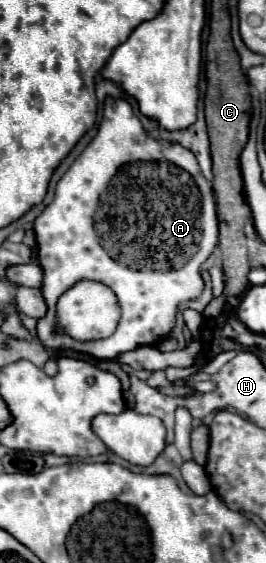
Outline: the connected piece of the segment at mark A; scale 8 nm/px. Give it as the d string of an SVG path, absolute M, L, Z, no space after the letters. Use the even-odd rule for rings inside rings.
M106 98L104 102L104 112L102 112L102 120L100 120L100 126L98 126L98 134L94 136L94 140L84 148L84 152L74 160L74 164L66 170L66 174L60 178L58 186L56 186L56 196L54 200L42 210L42 214L34 220L34 234L36 234L36 248L38 248L38 264L42 266L44 270L44 280L42 280L42 296L46 300L47 313L43 318L38 320L36 324L36 330L38 330L38 338L42 342L42 346L46 350L74 350L74 352L82 352L82 354L88 354L92 358L98 358L98 360L114 360L118 354L122 352L128 352L128 350L134 350L134 348L140 348L140 346L150 346L150 344L158 344L166 338L170 338L170 332L172 328L176 326L176 314L178 314L178 304L180 302L188 302L188 300L194 300L202 294L204 290L204 280L200 276L200 264L212 254L216 242L218 242L218 218L216 218L216 198L214 198L214 190L212 190L212 184L202 176L200 172L200 166L194 158L194 154L186 148L182 148L180 144L162 144L162 142L156 142L154 138L150 138L140 122L140 118L136 114L132 114L132 106L124 100L124 98ZM76 280L98 280L98 282L104 282L106 286L112 286L114 294L118 296L118 302L120 302L120 308L122 308L122 318L120 318L120 324L116 328L116 332L110 336L110 338L104 338L104 340L92 340L92 342L76 342L68 336L56 336L56 303L58 296L62 292L68 290L68 286L72 286Z

